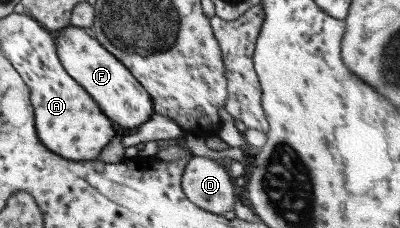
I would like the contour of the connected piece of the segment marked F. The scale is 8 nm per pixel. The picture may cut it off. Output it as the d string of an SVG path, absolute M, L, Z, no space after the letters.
M69 24L59 30L54 42L62 69L95 101L101 112L122 130L139 127L154 114L151 96L120 61L100 46L88 30Z

